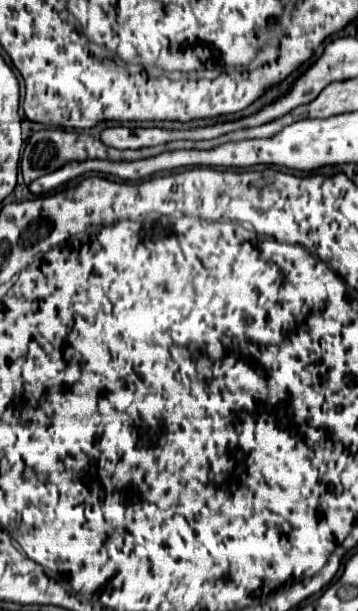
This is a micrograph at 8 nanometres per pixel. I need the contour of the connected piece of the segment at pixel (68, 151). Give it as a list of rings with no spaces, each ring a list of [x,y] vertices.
[[[41,130],[35,132],[27,144],[25,144],[25,152],[21,158],[21,172],[23,172],[23,180],[25,184],[31,184],[33,180],[55,172],[59,168],[63,168],[69,162],[83,162],[83,160],[111,160],[111,162],[133,162],[133,160],[141,160],[141,158],[151,158],[157,156],[161,152],[171,152],[171,150],[201,150],[201,148],[215,148],[215,146],[203,146],[199,142],[189,142],[189,140],[179,140],[179,142],[171,142],[171,144],[163,144],[163,146],[155,146],[155,148],[143,148],[143,150],[115,150],[105,146],[101,140],[89,136],[87,132],[67,132],[67,130]]]

